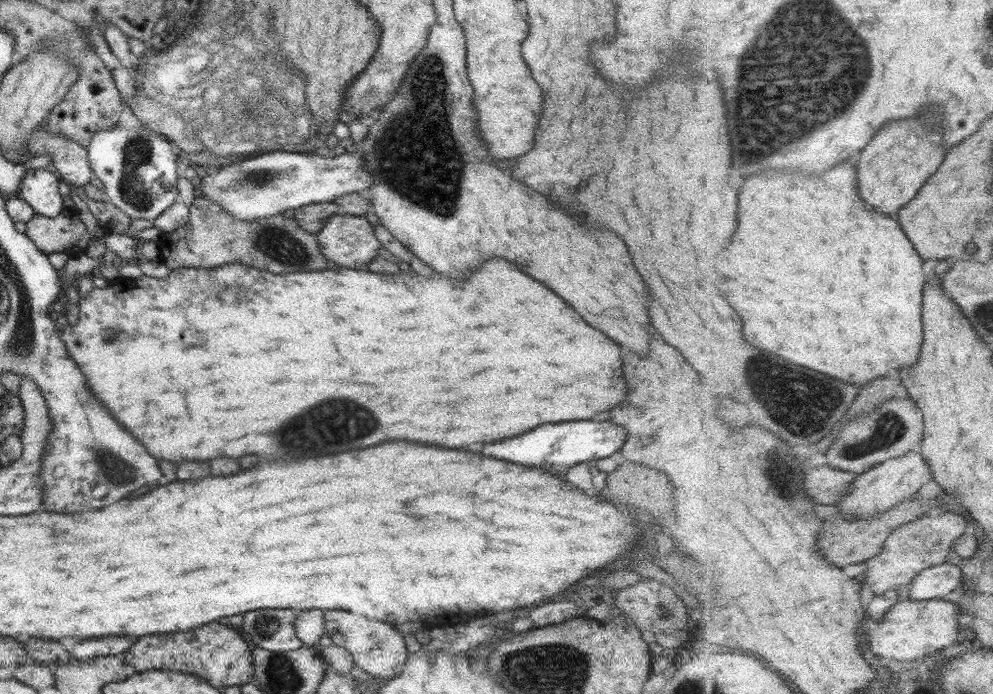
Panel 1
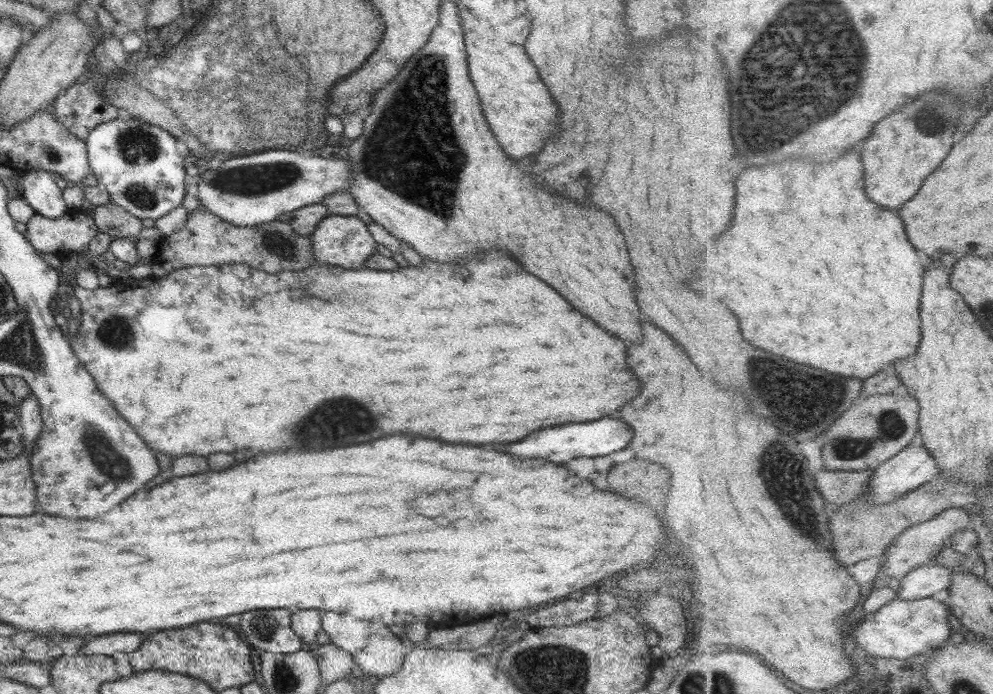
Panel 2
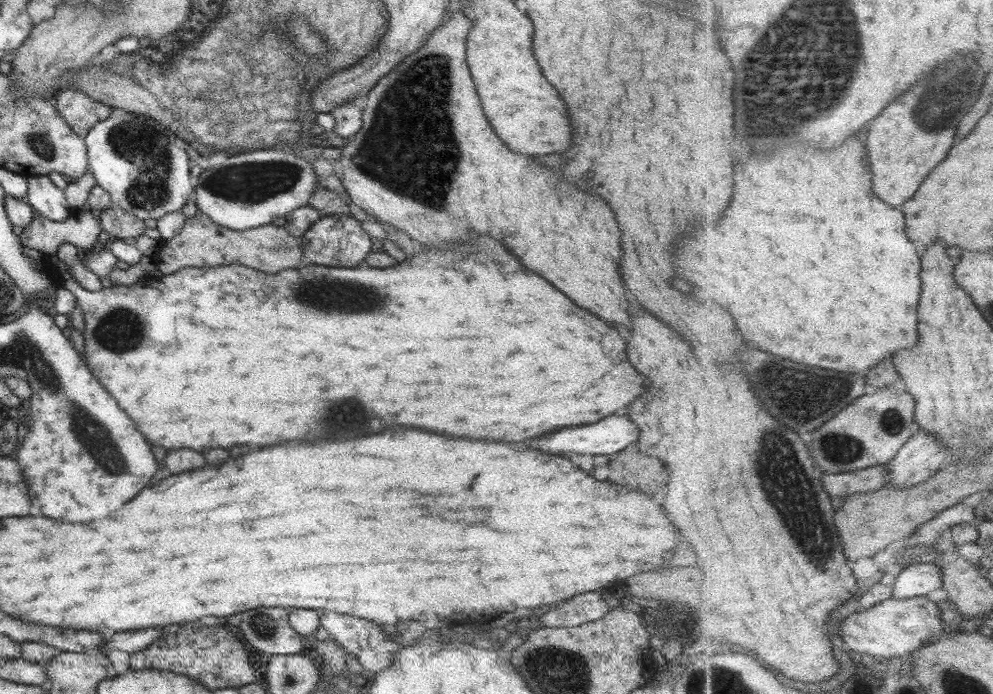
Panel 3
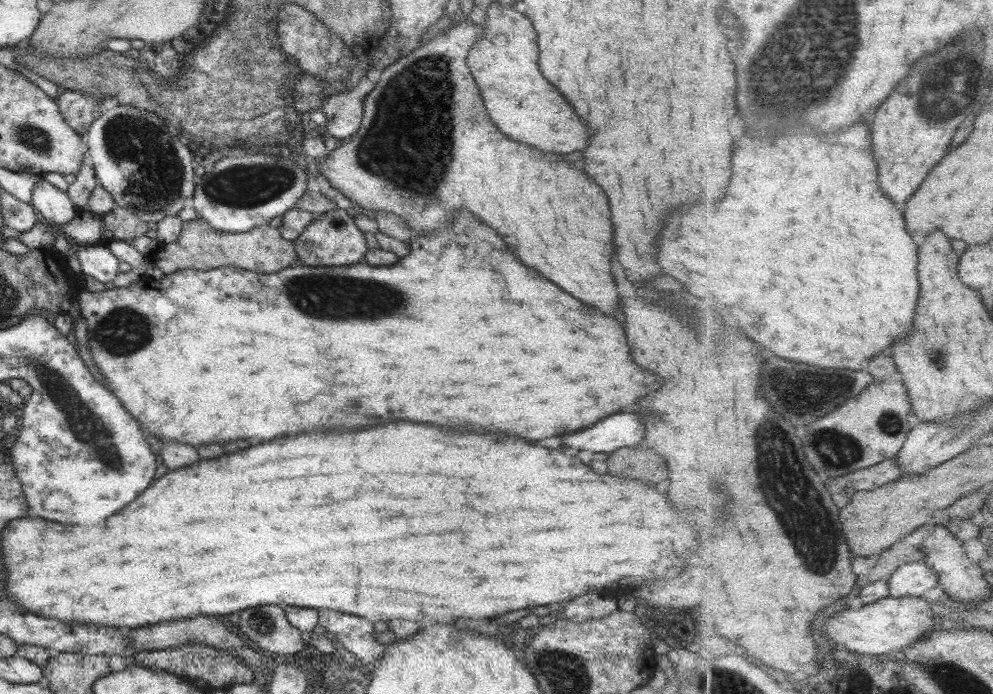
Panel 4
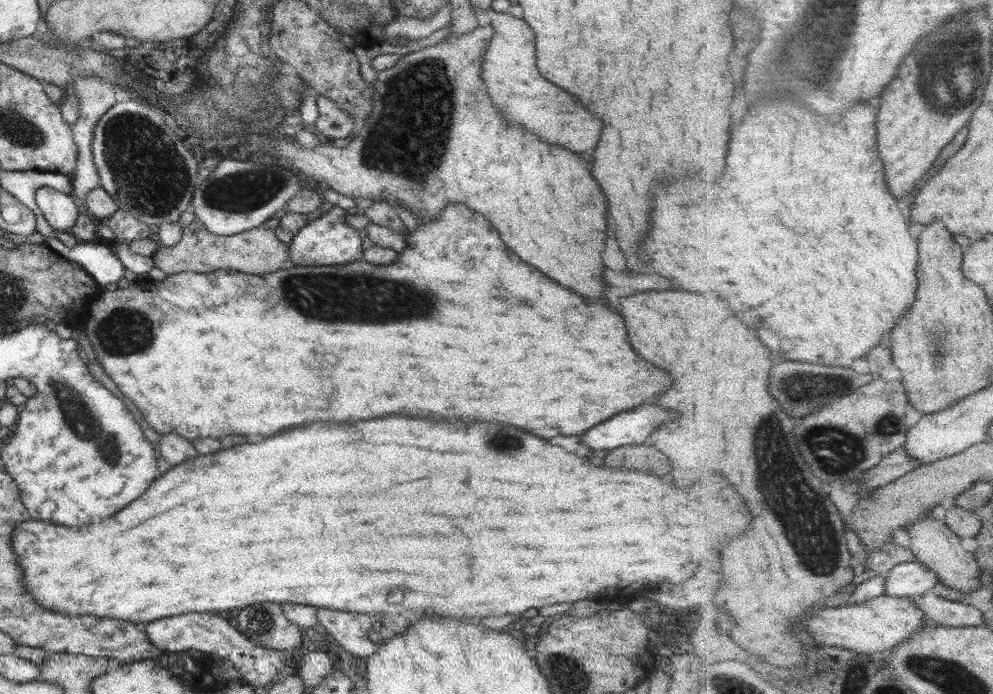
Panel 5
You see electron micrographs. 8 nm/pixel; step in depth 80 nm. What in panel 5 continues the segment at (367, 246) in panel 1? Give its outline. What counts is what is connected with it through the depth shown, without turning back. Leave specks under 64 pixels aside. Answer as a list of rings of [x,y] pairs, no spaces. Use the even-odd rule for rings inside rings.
[[[333,205],[320,217],[307,222],[288,244],[288,265],[295,266],[331,266],[356,261],[362,254],[359,232],[345,223],[345,209]]]

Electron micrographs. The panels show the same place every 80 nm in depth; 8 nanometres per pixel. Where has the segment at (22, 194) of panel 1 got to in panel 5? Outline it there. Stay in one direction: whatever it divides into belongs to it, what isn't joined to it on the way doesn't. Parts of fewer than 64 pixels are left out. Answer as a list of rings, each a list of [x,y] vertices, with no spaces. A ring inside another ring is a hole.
[[[41,186],[34,194],[37,208],[55,232],[66,237],[73,221],[78,217],[78,203],[70,194]]]

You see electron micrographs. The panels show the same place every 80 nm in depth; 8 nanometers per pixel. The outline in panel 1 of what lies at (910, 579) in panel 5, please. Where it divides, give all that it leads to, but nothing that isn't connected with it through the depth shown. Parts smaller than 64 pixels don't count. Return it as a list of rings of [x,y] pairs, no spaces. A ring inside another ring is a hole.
[[[953,564],[931,566],[917,575],[909,586],[909,599],[914,601],[941,599],[949,592],[963,588],[963,570]]]

